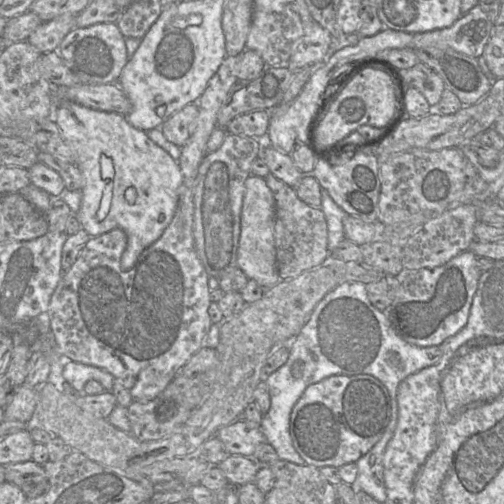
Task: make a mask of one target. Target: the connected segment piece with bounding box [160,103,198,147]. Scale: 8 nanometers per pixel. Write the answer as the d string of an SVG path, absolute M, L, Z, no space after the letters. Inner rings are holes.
M190 103L164 121L160 129L168 141L182 147L192 133L197 116L197 103Z

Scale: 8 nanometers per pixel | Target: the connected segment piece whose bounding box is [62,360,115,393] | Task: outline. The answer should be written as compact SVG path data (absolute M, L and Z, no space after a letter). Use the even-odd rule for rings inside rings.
M65 360L62 375L78 393L84 393L84 386L89 380L96 380L106 391L111 391L115 380L100 368L69 360Z

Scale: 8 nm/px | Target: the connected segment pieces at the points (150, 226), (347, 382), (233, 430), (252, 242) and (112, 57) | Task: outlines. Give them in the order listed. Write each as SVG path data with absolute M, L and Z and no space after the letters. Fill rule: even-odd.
M55 100L55 112L54 112L53 119L57 124L57 126L59 127L65 142L70 146L70 148L74 153L75 163L73 164L75 164L80 169L84 177L84 185L80 191L82 196L82 201L81 201L80 209L75 213L76 218L81 224L82 229L85 230L90 237L102 235L115 228L119 228L123 230L127 236L127 244L125 250L123 251L123 254L121 255L121 267L123 269L131 268L136 263L141 253L148 246L150 246L152 243L154 243L157 239L160 238L160 236L163 234L164 230L169 225L169 223L171 222L175 214L178 201L179 201L180 188L182 185L182 173L178 162L175 159L173 159L164 149L162 149L160 146L154 143L148 137L145 131L132 126L128 122L125 115L116 112L94 110L82 106L80 104L77 104L75 102ZM105 190L107 192L111 192L110 208L107 215L102 220L98 220L97 212L100 208L103 193Z
M369 374L335 375L308 386L290 416L292 443L305 463L340 468L356 463L382 437L392 416L386 386Z
M242 418L220 428L217 436L230 455L252 456L259 444L265 442L260 426L249 426Z
M250 175L245 181L237 266L246 274L248 279L255 280L265 289L276 285L281 280L277 268L274 241L275 215L274 195L265 179L260 176Z
M98 23L71 30L56 50L64 64L81 80L82 84L117 83L128 62L125 37L116 23Z

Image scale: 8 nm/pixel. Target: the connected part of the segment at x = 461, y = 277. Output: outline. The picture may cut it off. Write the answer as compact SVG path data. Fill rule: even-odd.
M469 250L461 252L447 263L419 270L404 271L396 275L398 286L390 306L383 310L396 334L404 341L429 347L441 344L447 338L458 333L467 323L473 297L477 290L481 271L477 267L478 257Z

